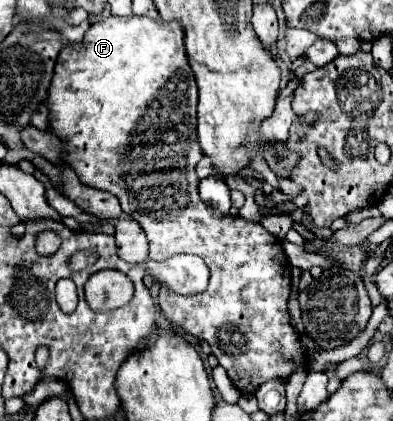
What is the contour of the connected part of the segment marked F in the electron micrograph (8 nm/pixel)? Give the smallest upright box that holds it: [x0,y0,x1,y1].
[46,16,310,396]

